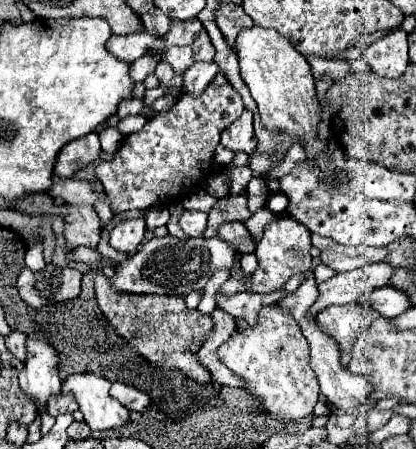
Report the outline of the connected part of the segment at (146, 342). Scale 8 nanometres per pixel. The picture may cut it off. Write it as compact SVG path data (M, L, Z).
M56 236L56 250L54 250L54 258L52 262L56 266L70 266L70 268L78 268L82 274L92 276L94 280L94 294L96 294L96 302L102 310L102 314L106 316L106 320L116 328L116 332L142 356L146 358L150 364L154 366L162 366L162 368L170 368L170 370L180 370L184 372L190 380L208 386L212 384L212 374L208 372L206 366L202 366L196 358L196 354L192 354L192 346L194 342L204 344L210 334L212 334L212 316L208 314L200 314L198 310L190 310L184 304L184 298L174 298L174 296L142 296L142 294L126 294L126 292L118 292L116 288L110 286L110 280L104 276L102 268L92 268L90 264L84 262L76 262L70 258L72 250L66 248L66 238L64 236Z

